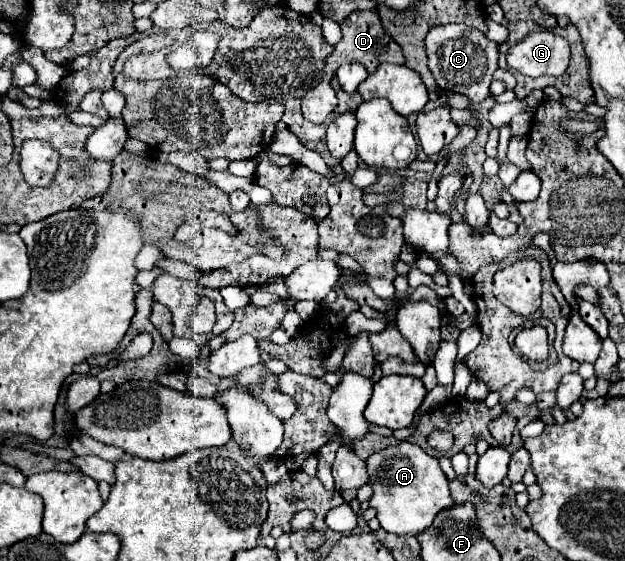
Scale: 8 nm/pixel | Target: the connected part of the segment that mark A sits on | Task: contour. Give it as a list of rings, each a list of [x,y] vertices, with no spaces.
[[[403,441],[395,447],[387,447],[373,453],[367,459],[369,485],[373,487],[371,507],[377,509],[381,529],[395,535],[417,535],[425,531],[437,513],[455,507],[449,495],[449,481],[441,471],[435,457],[427,455],[417,443]]]

